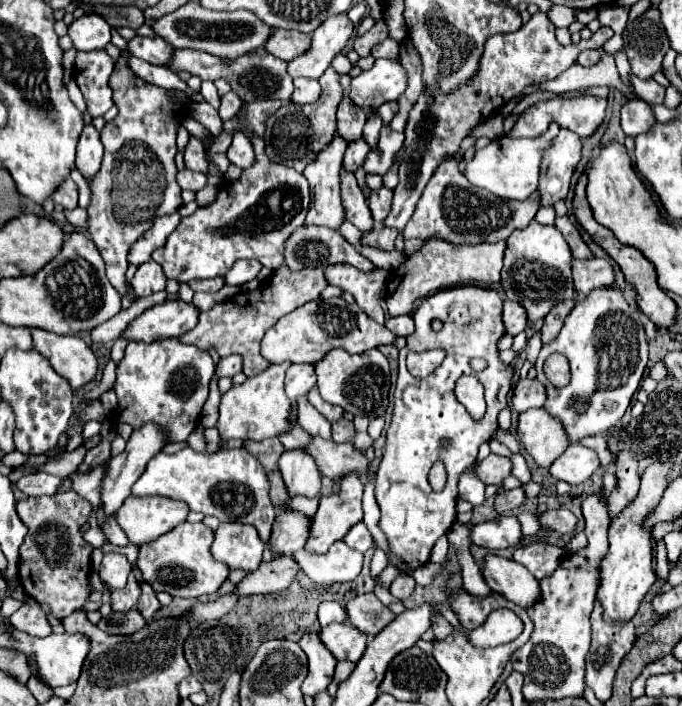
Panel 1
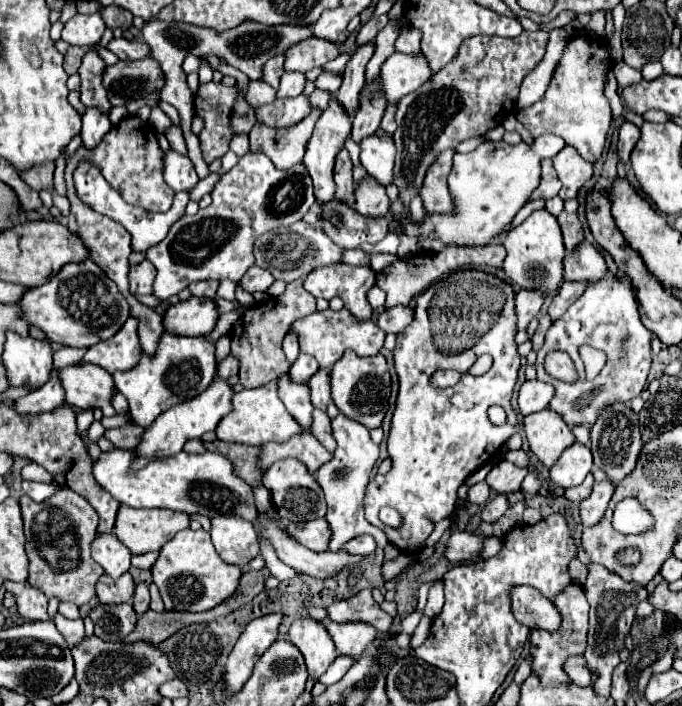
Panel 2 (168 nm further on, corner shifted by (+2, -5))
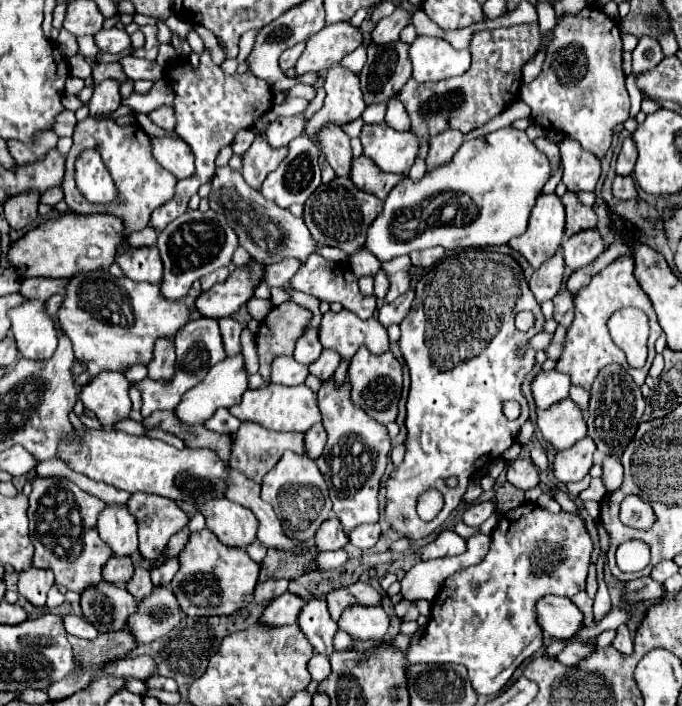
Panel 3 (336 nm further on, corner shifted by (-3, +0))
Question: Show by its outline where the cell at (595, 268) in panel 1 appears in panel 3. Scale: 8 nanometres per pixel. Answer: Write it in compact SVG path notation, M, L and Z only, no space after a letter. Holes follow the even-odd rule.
M596 229L576 233L570 239L562 241L562 255L564 255L566 265L572 271L590 265L604 249L606 247L604 247L604 243L600 239L600 233Z

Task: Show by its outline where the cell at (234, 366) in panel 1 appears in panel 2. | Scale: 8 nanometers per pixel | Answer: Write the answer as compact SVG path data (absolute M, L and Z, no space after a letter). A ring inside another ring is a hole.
M227 356L227 358L223 358L221 362L219 362L219 366L217 366L217 374L219 374L219 378L231 378L231 376L235 376L239 372L239 360L235 358L235 356Z

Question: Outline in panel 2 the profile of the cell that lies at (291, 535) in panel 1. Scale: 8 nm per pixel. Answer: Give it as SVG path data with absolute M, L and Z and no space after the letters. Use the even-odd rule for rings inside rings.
M325 518L313 520L313 522L291 522L287 526L287 532L301 542L303 546L307 546L313 552L325 552L327 550L327 542L331 540L331 530L327 526Z

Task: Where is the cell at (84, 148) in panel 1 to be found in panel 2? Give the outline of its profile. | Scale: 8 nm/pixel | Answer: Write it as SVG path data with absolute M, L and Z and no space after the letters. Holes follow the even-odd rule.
M87 108L83 118L83 128L81 128L81 138L83 138L83 146L85 148L95 148L103 136L111 130L111 120L109 114L103 114L103 110L91 110Z

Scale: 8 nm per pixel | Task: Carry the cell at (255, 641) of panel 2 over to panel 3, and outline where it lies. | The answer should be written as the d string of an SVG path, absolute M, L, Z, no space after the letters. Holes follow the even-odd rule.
M284 593L280 597L276 597L260 615L258 623L260 625L268 625L268 627L284 627L284 625L294 625L296 617L302 609L302 599L292 595L292 593Z

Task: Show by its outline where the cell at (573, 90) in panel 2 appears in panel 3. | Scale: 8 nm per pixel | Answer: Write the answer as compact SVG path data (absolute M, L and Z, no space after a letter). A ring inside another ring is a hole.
M596 7L564 17L548 47L542 73L520 91L520 99L530 105L532 121L548 131L562 131L578 141L586 151L604 157L614 135L614 127L630 115L630 99L624 87L622 39L614 19Z

